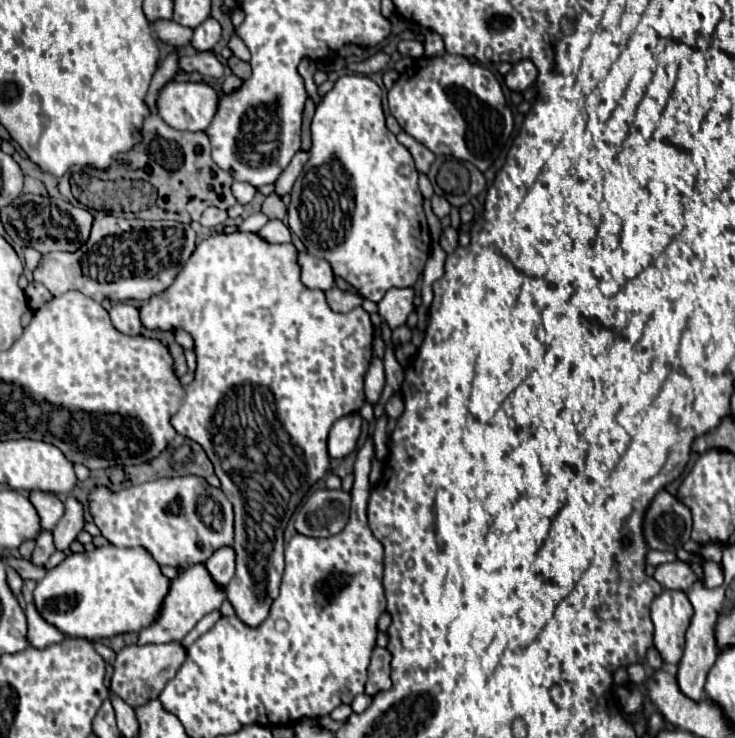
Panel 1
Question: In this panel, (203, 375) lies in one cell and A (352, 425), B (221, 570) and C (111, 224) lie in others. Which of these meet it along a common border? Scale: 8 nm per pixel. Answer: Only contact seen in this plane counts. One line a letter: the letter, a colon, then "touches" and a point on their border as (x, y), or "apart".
A: touches (329, 431)
B: touches (234, 567)
C: touches (174, 278)

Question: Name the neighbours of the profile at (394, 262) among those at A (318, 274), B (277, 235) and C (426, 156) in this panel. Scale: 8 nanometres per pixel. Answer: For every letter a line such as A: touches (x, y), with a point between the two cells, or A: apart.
A: touches (325, 260)
B: touches (288, 227)
C: touches (409, 152)

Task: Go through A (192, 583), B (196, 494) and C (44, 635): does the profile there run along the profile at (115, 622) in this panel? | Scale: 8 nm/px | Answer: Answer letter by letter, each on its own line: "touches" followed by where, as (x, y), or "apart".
A: touches (160, 608)
B: touches (135, 547)
C: touches (47, 621)

